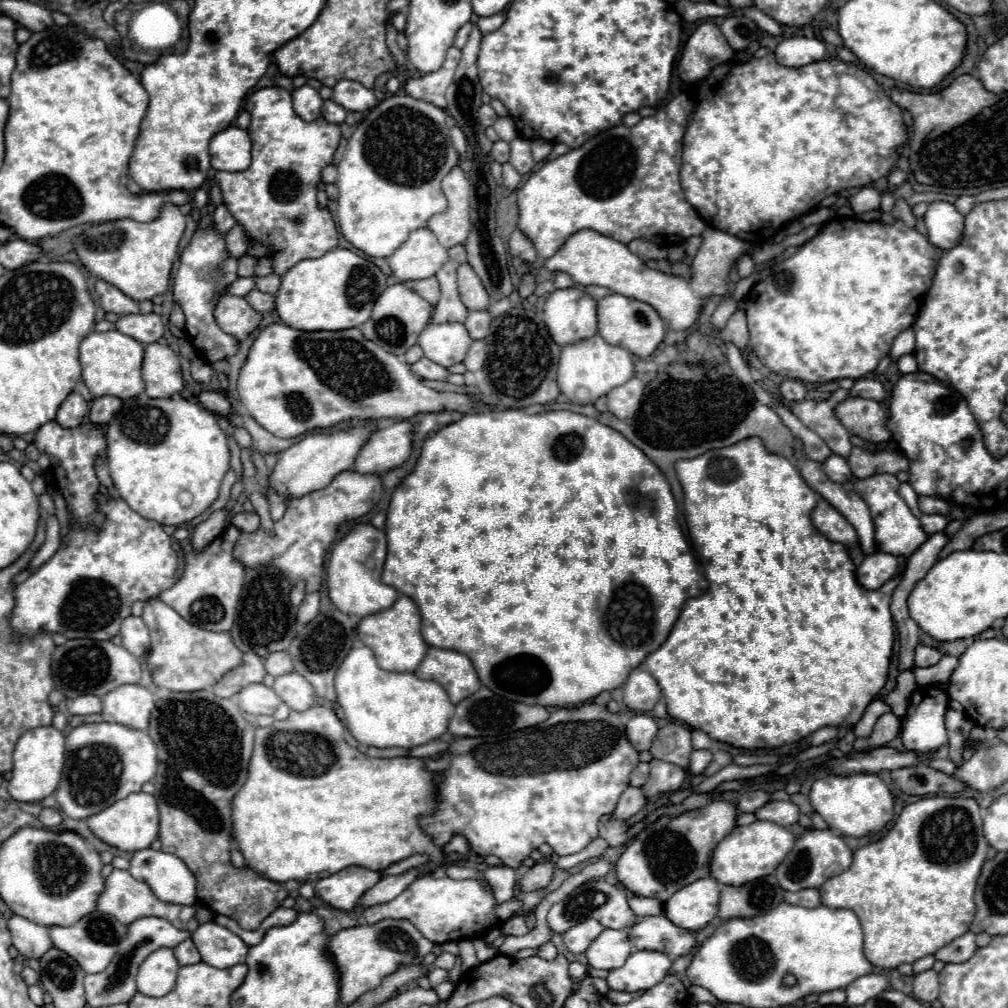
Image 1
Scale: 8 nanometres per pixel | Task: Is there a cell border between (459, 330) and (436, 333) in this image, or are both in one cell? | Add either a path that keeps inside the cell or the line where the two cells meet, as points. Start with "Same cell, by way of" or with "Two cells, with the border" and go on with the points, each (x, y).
Same cell, by way of (448, 332)

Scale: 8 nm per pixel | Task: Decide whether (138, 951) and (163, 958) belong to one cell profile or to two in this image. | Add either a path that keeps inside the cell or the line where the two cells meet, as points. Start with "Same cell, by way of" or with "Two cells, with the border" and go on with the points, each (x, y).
Two cells, with the border (138, 991), (136, 977), (145, 958), (159, 950), (159, 948), (173, 949)

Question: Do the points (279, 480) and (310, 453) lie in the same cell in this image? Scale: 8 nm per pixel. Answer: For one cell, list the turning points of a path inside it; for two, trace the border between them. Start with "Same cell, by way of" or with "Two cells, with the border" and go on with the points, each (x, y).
Same cell, by way of (292, 465)

